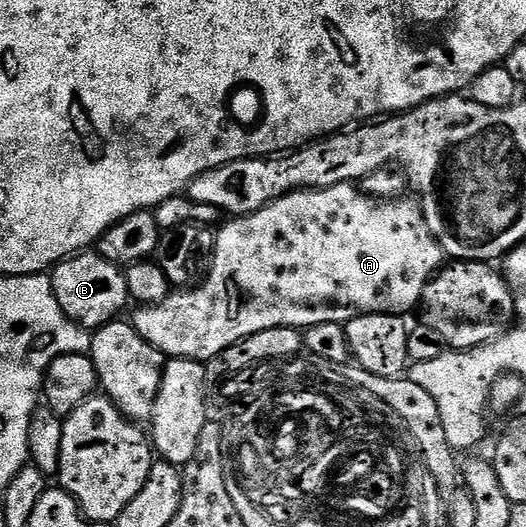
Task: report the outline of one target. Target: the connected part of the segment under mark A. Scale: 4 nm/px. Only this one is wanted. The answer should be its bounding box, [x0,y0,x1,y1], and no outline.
[130,183,446,362]

